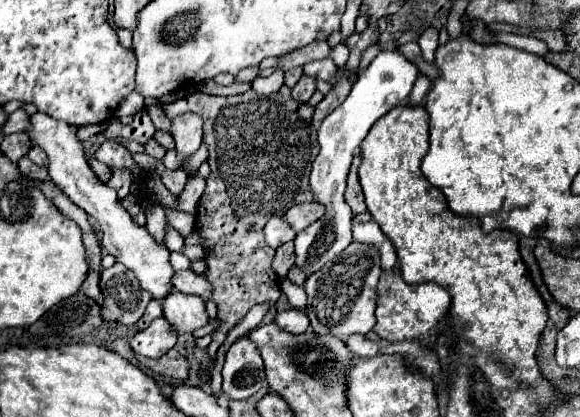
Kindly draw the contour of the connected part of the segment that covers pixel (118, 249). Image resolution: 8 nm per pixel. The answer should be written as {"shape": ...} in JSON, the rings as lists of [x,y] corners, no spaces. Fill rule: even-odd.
{"shape":[[[33,114],[31,116],[31,130],[29,136],[33,140],[35,146],[41,146],[47,156],[49,156],[49,176],[51,180],[79,206],[83,208],[89,216],[93,216],[99,226],[101,226],[101,244],[105,248],[107,254],[113,254],[117,262],[125,264],[129,270],[135,272],[137,280],[141,282],[141,286],[153,294],[153,298],[161,300],[165,298],[173,286],[171,286],[171,276],[173,276],[173,268],[169,264],[169,250],[159,244],[145,226],[139,226],[129,212],[121,206],[121,200],[117,196],[117,192],[103,184],[95,172],[89,166],[89,160],[85,156],[85,148],[83,142],[77,138],[77,126],[69,126],[67,122],[57,122],[55,118],[47,116],[47,114]]]}

